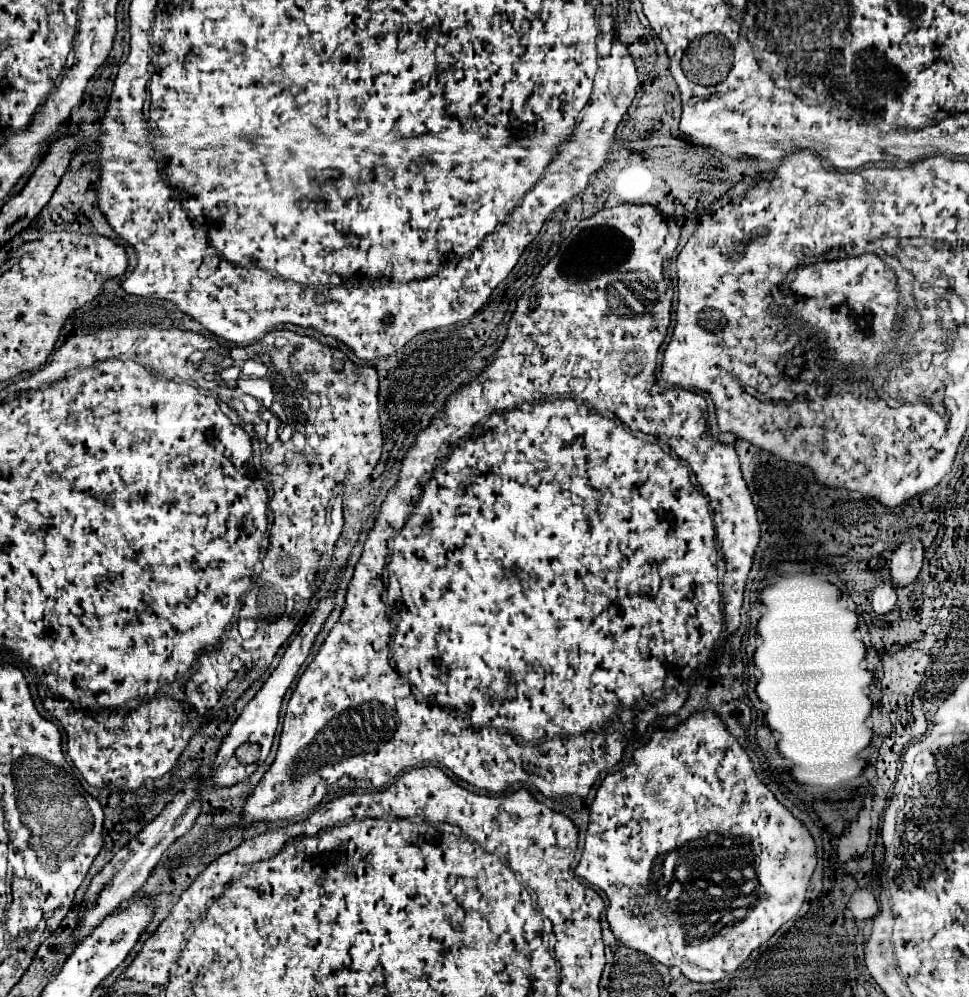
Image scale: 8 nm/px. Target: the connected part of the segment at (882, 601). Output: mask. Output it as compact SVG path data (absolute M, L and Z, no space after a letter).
M890 582L876 586L874 596L872 596L872 608L874 608L874 612L876 612L878 616L886 616L888 612L892 612L894 606L896 606L894 586L892 586Z

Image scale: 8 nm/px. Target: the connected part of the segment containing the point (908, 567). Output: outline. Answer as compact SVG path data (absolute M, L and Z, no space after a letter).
M912 538L904 544L900 544L894 554L892 554L892 564L890 564L890 576L892 584L896 588L908 586L914 582L922 570L922 542L918 538Z

